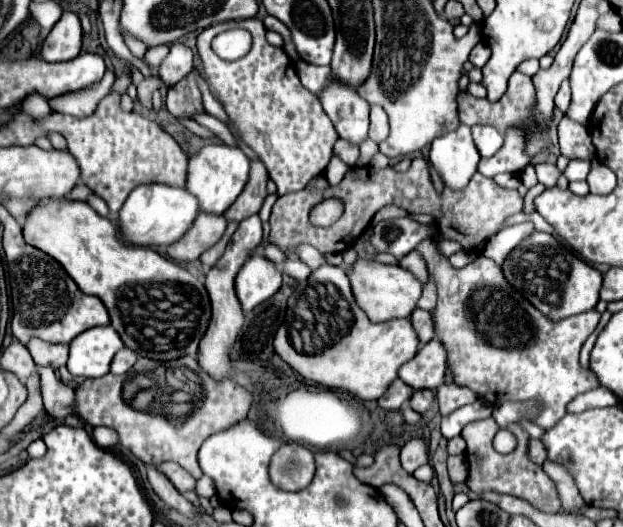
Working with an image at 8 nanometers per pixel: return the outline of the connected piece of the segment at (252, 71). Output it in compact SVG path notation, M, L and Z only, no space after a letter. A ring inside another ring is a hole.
M257 18L231 20L205 28L197 36L197 50L201 56L201 74L213 98L225 108L237 136L265 164L269 178L277 184L277 194L303 190L311 178L325 170L339 136L321 108L321 102L301 86L285 50L265 40L265 26ZM229 28L245 28L253 36L251 52L235 62L225 62L211 50L213 36Z

